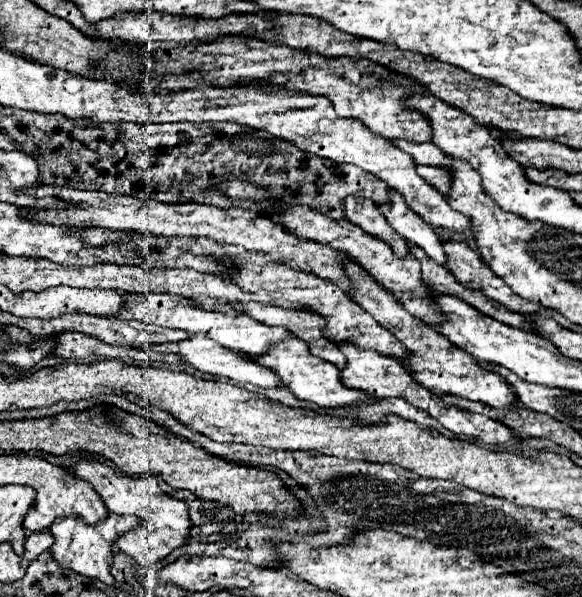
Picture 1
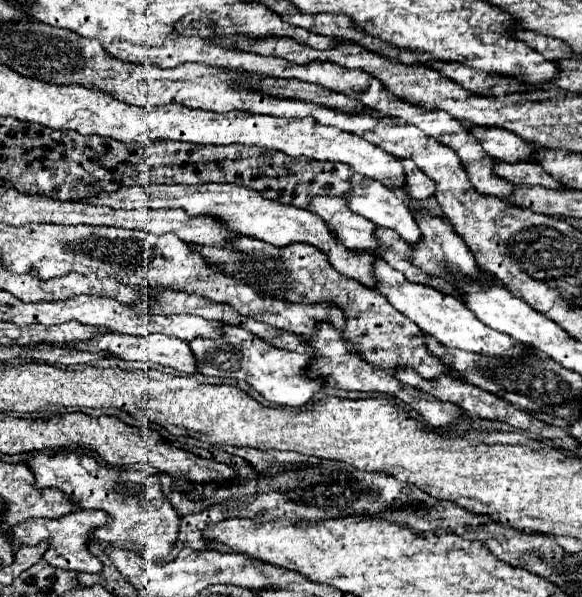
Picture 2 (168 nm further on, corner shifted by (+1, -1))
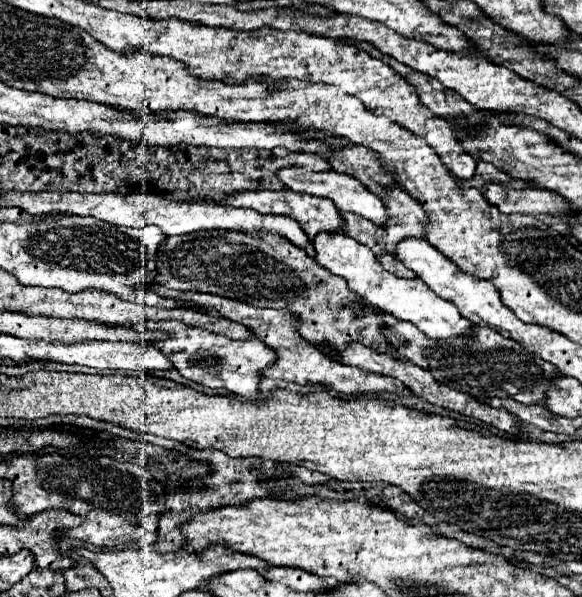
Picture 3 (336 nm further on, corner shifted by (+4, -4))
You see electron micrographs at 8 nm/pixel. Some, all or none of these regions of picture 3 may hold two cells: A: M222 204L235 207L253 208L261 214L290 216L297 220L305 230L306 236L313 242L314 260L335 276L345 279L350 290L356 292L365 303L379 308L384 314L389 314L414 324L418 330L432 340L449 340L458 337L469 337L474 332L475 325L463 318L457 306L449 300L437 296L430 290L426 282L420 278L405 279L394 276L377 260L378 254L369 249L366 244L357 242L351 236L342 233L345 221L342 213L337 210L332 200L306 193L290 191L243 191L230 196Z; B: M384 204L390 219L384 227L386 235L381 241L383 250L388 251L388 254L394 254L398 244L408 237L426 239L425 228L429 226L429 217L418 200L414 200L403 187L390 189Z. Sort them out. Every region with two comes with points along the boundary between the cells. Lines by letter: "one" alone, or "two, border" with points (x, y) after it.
A: two, border (341, 233), (339, 231), (321, 231), (312, 241)
B: one

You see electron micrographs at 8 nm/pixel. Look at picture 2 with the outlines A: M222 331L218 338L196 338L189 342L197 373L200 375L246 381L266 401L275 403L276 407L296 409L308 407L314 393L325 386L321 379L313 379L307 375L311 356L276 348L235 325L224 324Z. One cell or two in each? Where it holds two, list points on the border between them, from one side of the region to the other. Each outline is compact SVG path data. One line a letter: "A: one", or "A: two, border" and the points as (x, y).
A: one

